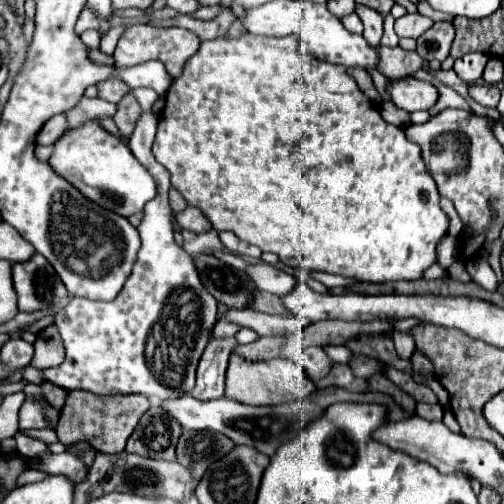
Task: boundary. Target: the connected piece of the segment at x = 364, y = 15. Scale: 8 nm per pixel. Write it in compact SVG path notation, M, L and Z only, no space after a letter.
M355 5L355 13L359 15L359 19L363 21L365 25L365 31L363 31L363 37L373 45L377 47L379 41L381 41L381 35L383 35L383 15L377 13L375 9L367 7L367 5Z

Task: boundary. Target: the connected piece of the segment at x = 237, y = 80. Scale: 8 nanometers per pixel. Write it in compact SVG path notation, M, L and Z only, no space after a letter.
M243 33L241 37L217 37L203 41L199 51L187 59L183 73L173 79L167 95L163 115L159 117L159 129L153 143L155 159L171 173L171 187L177 189L189 205L201 209L211 221L215 231L233 231L239 239L279 255L285 265L301 267L309 271L337 273L355 277L359 281L399 281L421 279L423 271L435 263L435 245L447 233L449 219L439 207L439 193L433 177L427 173L421 147L405 137L405 129L387 123L381 117L379 107L367 99L357 87L355 79L347 73L347 67L319 61L305 53L295 35L287 37L263 37Z

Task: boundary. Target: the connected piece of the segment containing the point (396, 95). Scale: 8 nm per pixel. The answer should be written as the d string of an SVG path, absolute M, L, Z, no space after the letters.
M415 77L397 79L389 85L393 103L409 113L413 111L429 111L437 103L437 89L429 81L419 81Z

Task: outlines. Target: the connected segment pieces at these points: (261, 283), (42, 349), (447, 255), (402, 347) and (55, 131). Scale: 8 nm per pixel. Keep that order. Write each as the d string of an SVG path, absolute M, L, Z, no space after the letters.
M267 263L251 265L247 269L247 273L257 283L257 289L267 291L267 293L275 293L275 295L287 295L299 283L293 275L281 271L273 265L267 265Z
M57 325L41 329L37 333L33 347L34 355L30 365L39 367L39 370L59 366L65 357L65 349L63 349L63 341Z
M445 235L437 245L437 263L447 269L455 261L455 255L457 255L457 241L455 237Z
M394 332L393 340L397 355L402 359L409 360L415 350L415 344L411 335L407 332Z
M55 115L39 129L39 133L35 137L35 143L37 145L53 145L63 135L65 129L69 129L67 121L65 121L65 115Z

